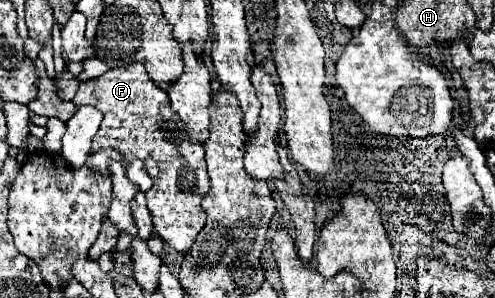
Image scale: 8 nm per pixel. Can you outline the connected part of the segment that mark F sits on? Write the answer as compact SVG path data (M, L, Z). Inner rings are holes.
M136 62L126 68L108 70L100 78L82 82L74 96L74 104L90 104L104 114L102 126L92 142L92 152L116 148L126 158L126 162L134 162L136 158L156 160L160 172L156 178L152 178L152 188L144 192L154 230L174 250L188 252L206 224L206 214L200 202L210 190L210 178L206 174L202 144L196 144L188 138L180 116L170 108L168 94L160 90L148 78L144 66Z

